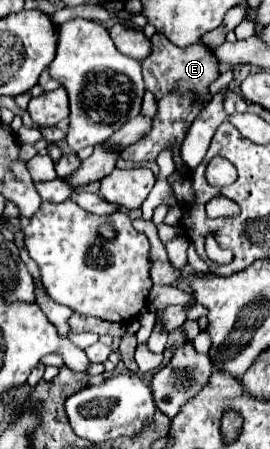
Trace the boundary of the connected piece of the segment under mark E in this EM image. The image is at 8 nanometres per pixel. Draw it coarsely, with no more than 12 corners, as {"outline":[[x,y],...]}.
{"outline":[[161,33],[141,62],[157,99],[151,131],[123,149],[155,161],[179,149],[211,101],[219,61],[201,43],[181,49]]}

